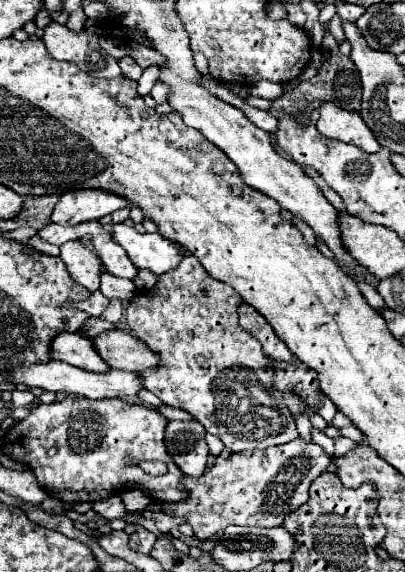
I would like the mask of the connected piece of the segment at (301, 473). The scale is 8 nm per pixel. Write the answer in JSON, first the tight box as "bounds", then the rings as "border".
{"bounds":[163,438,331,540],"border":[[[303,438],[265,450],[239,452],[227,460],[217,458],[215,466],[199,478],[185,476],[183,486],[187,488],[189,498],[177,504],[163,502],[163,506],[173,516],[185,516],[199,540],[207,540],[231,524],[277,528],[291,510],[297,510],[307,502],[311,482],[327,472],[329,464],[331,458],[327,452],[315,442],[307,442]]]}

